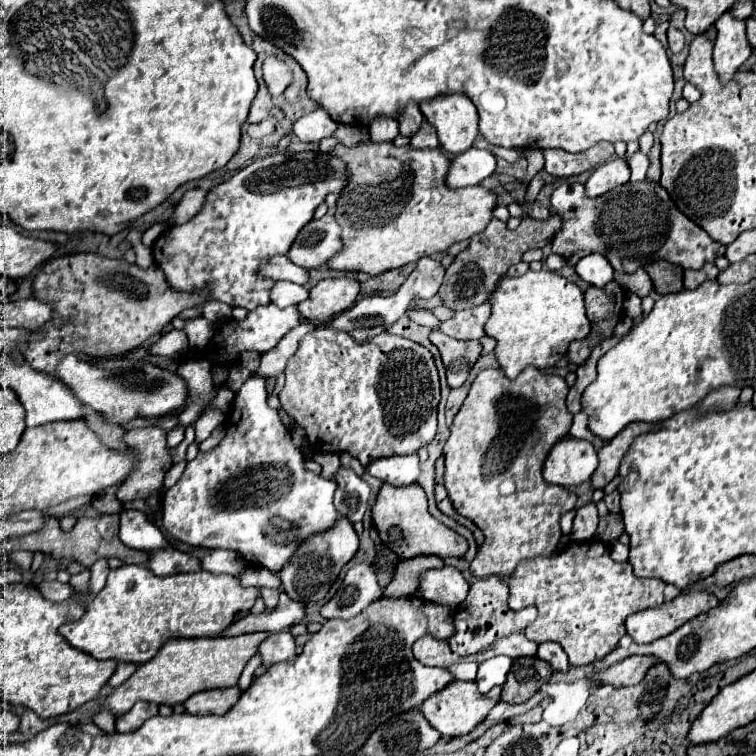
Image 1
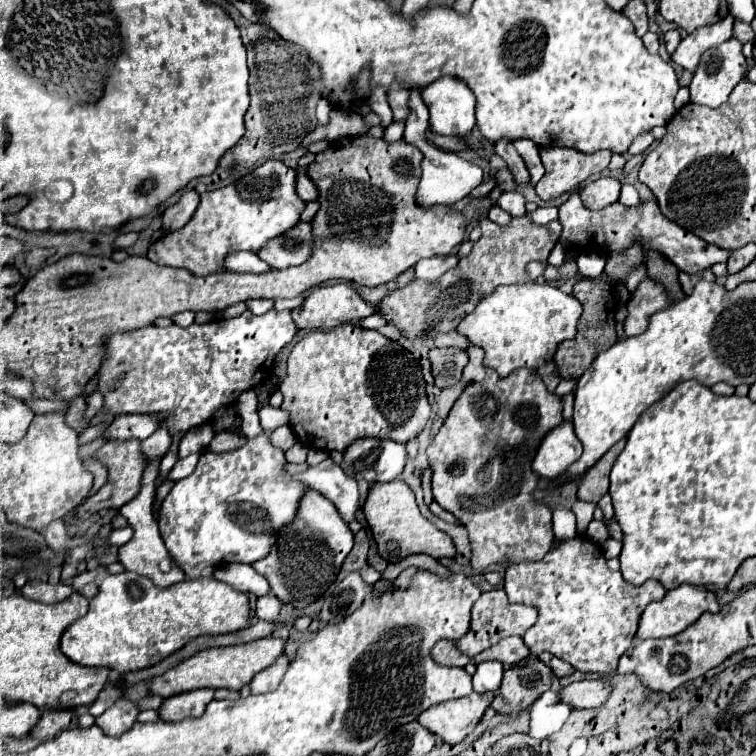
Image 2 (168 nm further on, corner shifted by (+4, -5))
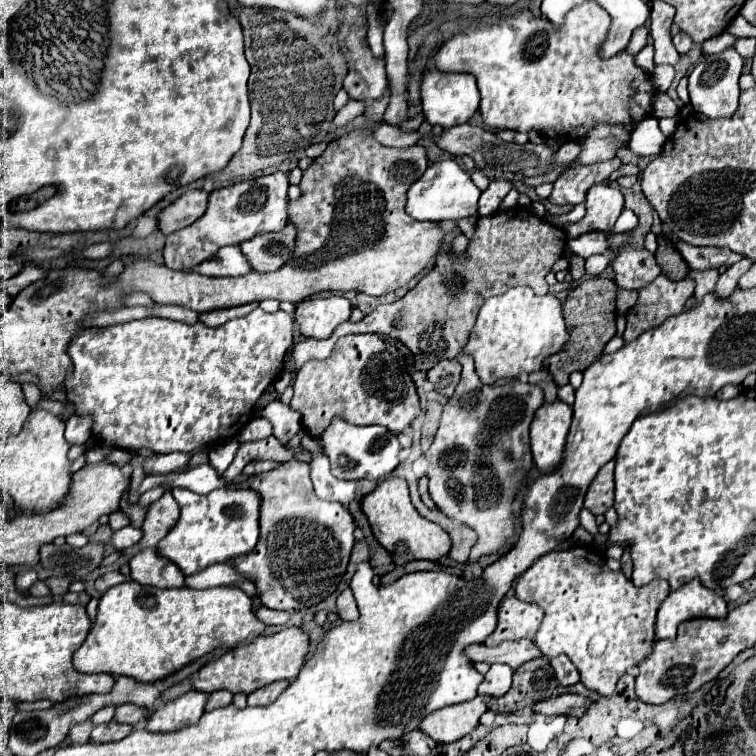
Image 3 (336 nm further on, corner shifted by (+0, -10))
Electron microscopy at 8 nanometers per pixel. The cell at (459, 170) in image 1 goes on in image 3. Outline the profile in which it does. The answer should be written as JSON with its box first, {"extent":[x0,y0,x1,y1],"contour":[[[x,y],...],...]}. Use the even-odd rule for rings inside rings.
{"extent":[405,160,481,222],"contour":[[[439,160],[431,164],[425,174],[409,188],[405,212],[415,220],[443,222],[443,220],[461,220],[477,216],[477,200],[481,190],[473,184],[471,176],[455,160]]]}

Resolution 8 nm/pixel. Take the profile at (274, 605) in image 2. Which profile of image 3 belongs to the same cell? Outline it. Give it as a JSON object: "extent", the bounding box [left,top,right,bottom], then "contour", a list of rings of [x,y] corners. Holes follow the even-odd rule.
{"extent":[257,606,289,626],"contour":[[[261,606],[257,610],[257,618],[263,624],[267,624],[267,626],[271,626],[271,624],[285,624],[289,620],[289,612],[279,612],[279,610],[271,610],[271,608]]]}

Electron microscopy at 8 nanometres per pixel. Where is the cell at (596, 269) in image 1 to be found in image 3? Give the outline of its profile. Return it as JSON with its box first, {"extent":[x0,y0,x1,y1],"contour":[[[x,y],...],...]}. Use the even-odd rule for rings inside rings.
{"extent":[585,254,609,276],"contour":[[[599,254],[599,256],[591,256],[591,258],[587,258],[585,270],[587,270],[587,274],[597,276],[597,274],[601,274],[607,266],[609,266],[609,256],[607,256],[607,254]]]}

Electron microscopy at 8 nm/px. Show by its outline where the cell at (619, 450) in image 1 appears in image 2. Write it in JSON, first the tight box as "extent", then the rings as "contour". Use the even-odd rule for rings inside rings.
{"extent":[577,439,625,503],"contour":[[[621,439],[615,447],[611,447],[583,477],[579,483],[579,491],[577,497],[581,501],[593,501],[597,503],[609,489],[609,471],[617,459],[617,455],[623,451],[625,447],[625,439]]]}

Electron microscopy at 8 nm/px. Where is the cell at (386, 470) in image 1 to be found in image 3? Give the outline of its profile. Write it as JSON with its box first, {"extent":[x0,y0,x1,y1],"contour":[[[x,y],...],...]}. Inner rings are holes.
{"extent":[319,418,401,480],"contour":[[[335,418],[319,440],[323,454],[331,462],[331,474],[339,480],[379,480],[393,474],[399,464],[401,446],[397,436],[383,426],[355,426],[343,418]]]}

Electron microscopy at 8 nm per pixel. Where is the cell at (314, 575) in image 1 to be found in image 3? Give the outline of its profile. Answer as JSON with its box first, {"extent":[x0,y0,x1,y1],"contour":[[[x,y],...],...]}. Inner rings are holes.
{"extent":[231,460,353,610],"contour":[[[287,460],[269,472],[251,476],[235,484],[261,494],[259,542],[251,554],[231,558],[231,566],[249,578],[263,606],[273,610],[303,610],[331,596],[345,574],[353,548],[353,516],[339,502],[327,502],[315,496],[305,462]]]}

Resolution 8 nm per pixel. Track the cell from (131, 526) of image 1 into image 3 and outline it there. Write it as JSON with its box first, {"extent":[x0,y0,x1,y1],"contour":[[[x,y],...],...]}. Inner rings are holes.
{"extent":[113,524,143,550],"contour":[[[129,524],[129,526],[125,526],[113,534],[113,546],[117,550],[125,550],[125,548],[137,544],[141,538],[143,538],[143,530]]]}

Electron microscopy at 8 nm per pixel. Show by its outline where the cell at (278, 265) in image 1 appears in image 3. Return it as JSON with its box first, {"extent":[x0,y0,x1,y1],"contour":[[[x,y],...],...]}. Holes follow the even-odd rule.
{"extent":[191,246,251,276],"contour":[[[223,246],[215,258],[201,262],[201,266],[191,268],[205,276],[243,276],[251,272],[251,266],[247,264],[247,258],[237,250],[237,246]]]}

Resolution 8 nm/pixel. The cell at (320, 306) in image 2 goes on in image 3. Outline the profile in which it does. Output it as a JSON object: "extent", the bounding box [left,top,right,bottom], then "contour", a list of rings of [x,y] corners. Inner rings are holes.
{"extent":[295,296,351,338],"contour":[[[343,296],[305,300],[295,310],[295,324],[307,338],[327,338],[351,316],[351,304]]]}

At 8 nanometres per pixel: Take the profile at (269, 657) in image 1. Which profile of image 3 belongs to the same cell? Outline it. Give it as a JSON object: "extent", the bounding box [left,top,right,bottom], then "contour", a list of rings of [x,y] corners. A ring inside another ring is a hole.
{"extent":[247,680,289,706],"contour":[[[281,680],[281,682],[273,682],[273,684],[267,684],[259,690],[255,690],[253,694],[247,696],[247,704],[249,706],[269,706],[271,702],[277,700],[277,696],[289,686],[287,680]]]}

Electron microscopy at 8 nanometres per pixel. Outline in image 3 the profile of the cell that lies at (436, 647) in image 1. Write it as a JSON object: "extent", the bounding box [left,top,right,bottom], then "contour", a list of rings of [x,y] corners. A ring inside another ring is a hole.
{"extent":[467,640,541,670],"contour":[[[517,640],[517,642],[503,642],[495,648],[487,648],[485,644],[477,644],[477,646],[469,646],[467,656],[473,662],[501,662],[511,666],[513,670],[517,670],[521,664],[535,660],[541,656],[541,650],[535,646],[533,640]]]}

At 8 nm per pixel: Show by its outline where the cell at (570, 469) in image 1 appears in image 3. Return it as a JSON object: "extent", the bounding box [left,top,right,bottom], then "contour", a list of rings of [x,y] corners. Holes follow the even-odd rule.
{"extent":[531,400,571,472],"contour":[[[561,400],[545,402],[535,412],[535,422],[531,422],[531,452],[541,472],[551,472],[559,466],[571,416],[571,406]]]}

